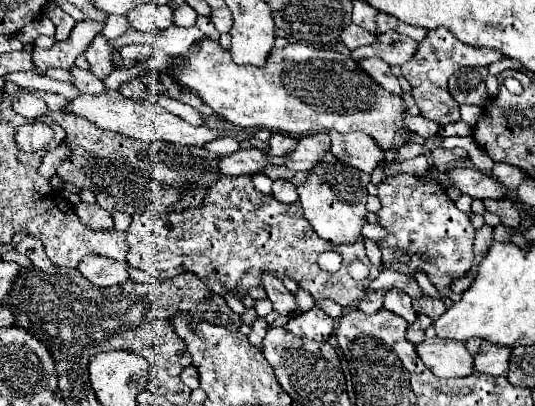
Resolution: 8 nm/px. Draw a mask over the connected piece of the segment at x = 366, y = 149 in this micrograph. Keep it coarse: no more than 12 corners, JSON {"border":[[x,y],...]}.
{"border":[[328,131],[336,159],[364,171],[384,161],[366,133]]}

